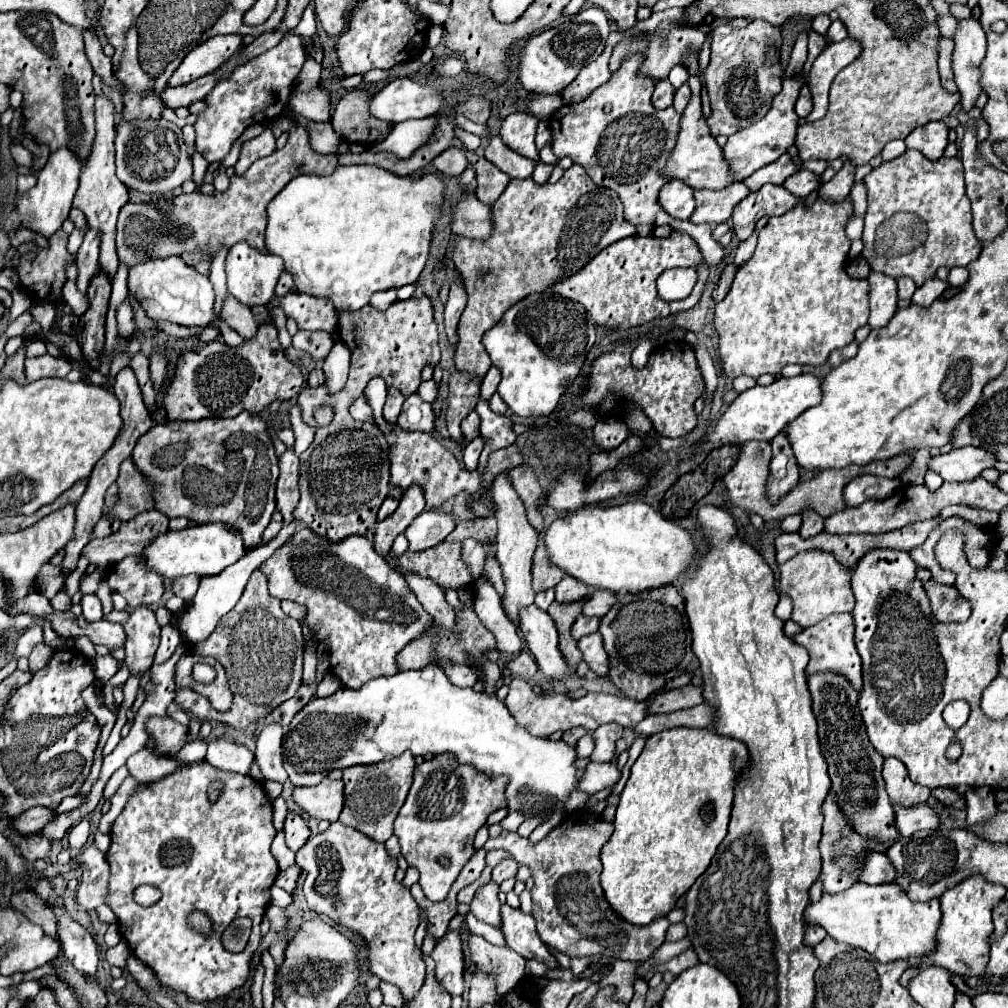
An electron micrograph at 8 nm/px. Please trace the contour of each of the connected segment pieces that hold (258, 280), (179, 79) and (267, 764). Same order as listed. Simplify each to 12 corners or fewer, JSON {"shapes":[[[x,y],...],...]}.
{"shapes":[[[236,243],[228,291],[246,307],[268,305],[284,261]],[[218,35],[194,47],[170,79],[190,83],[242,47],[242,35]],[[270,723],[256,739],[262,775],[288,779],[282,765],[284,727]]]}

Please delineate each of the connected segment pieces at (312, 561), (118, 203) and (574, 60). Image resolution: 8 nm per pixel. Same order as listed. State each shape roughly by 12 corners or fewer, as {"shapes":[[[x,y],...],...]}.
{"shapes":[[[300,527],[258,569],[348,689],[432,617],[360,535]],[[96,97],[96,143],[74,207],[100,235],[100,271],[114,279],[114,231],[126,185],[116,177],[116,111]],[[600,7],[530,37],[516,75],[526,91],[560,93],[606,45]]]}

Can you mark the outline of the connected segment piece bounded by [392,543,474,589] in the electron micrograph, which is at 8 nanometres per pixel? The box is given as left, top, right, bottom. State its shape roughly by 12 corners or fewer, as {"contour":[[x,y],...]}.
{"contour":[[460,543],[394,555],[392,565],[442,589],[474,583]]}

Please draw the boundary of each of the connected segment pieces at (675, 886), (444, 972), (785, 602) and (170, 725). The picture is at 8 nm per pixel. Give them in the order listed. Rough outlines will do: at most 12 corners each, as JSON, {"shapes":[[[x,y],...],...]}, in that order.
{"shapes":[[[654,733],[602,847],[612,909],[668,915],[726,837],[750,755]],[[460,931],[434,947],[436,979],[450,995],[464,991]],[[784,594],[775,609],[775,615],[785,622],[791,618],[791,599]],[[152,719],[150,737],[158,755],[182,749],[186,727],[174,719]]]}

